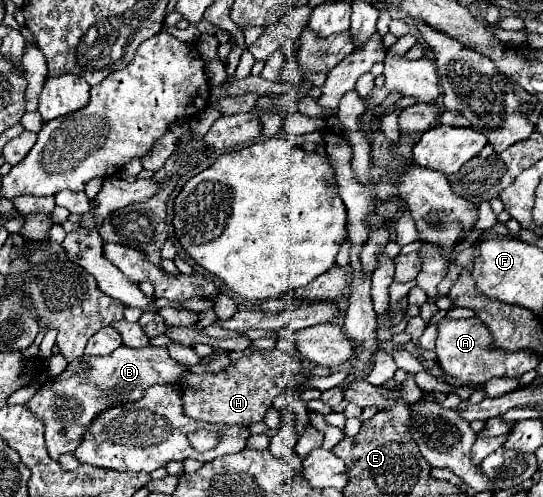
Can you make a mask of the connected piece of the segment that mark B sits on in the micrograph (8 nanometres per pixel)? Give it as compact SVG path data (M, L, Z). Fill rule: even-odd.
M120 346L108 356L80 356L66 366L66 370L54 380L52 386L40 388L36 396L28 402L30 410L44 420L46 426L46 448L50 458L58 460L66 452L74 452L88 430L88 424L96 414L110 406L138 400L146 388L154 384L178 384L186 370L168 356L164 346L144 346L126 348Z

